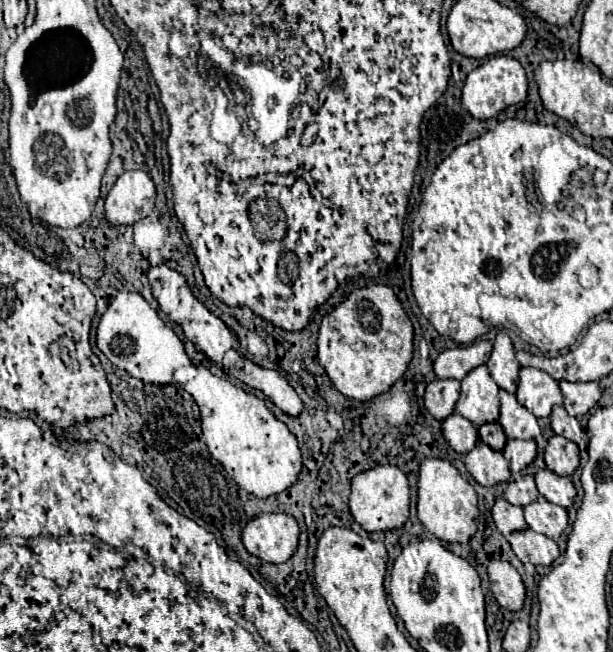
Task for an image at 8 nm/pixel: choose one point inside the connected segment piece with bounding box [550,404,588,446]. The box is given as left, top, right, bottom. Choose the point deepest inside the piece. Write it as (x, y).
(562, 424)

